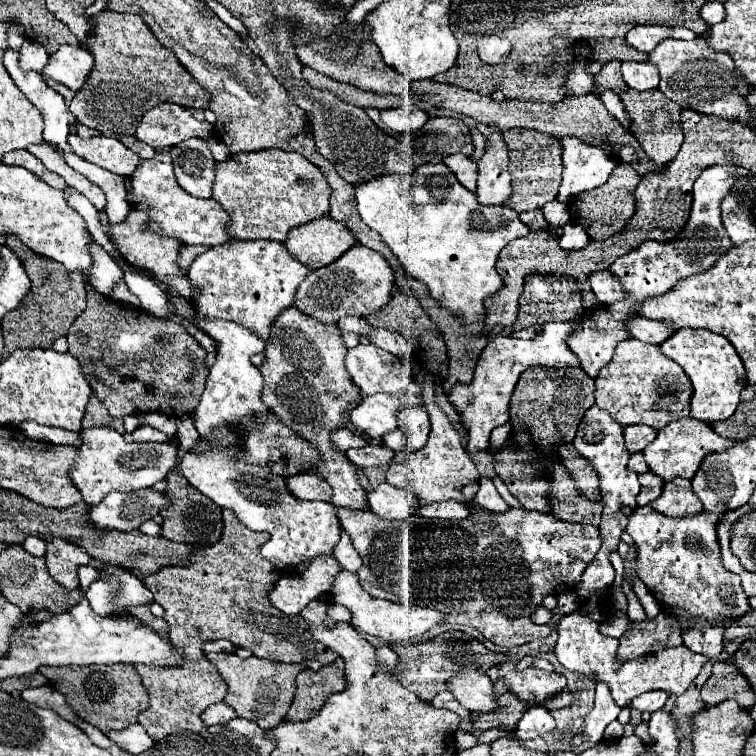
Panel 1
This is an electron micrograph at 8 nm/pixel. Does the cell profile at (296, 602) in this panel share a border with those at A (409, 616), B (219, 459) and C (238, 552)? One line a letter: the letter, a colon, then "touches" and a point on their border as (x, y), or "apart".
A: touches (332, 582)
B: touches (307, 566)
C: touches (275, 606)

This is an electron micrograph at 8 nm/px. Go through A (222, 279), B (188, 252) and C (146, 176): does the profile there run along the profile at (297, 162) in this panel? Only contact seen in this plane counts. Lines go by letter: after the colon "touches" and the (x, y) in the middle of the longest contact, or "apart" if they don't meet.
A: touches (261, 239)
B: apart
C: touches (227, 217)

